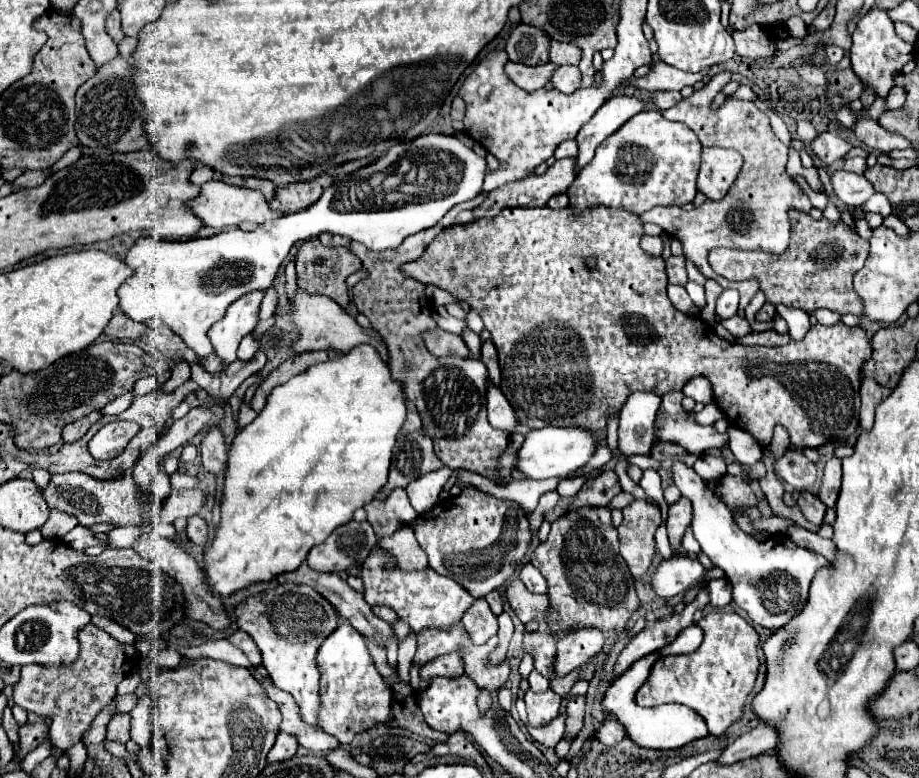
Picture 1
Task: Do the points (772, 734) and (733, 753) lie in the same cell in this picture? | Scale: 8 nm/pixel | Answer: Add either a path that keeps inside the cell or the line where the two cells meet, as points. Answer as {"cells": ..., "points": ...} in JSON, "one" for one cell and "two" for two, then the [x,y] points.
{"cells":"one","points":[[752,742]]}

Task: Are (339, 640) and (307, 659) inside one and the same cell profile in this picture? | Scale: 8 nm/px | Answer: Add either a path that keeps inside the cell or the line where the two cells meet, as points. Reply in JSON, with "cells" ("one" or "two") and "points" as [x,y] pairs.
{"cells":"two","points":[[320,713],[322,706],[320,693],[321,673],[317,664],[317,654],[321,644],[329,637],[329,634],[332,634],[340,626],[343,620]]}

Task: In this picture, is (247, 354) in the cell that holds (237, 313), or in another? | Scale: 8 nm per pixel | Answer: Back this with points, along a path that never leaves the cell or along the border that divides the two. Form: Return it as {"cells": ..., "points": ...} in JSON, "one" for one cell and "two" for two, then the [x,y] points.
{"cells":"two","points":[[236,359],[236,351],[239,347],[239,344],[241,343],[241,340],[247,334],[251,333]]}

